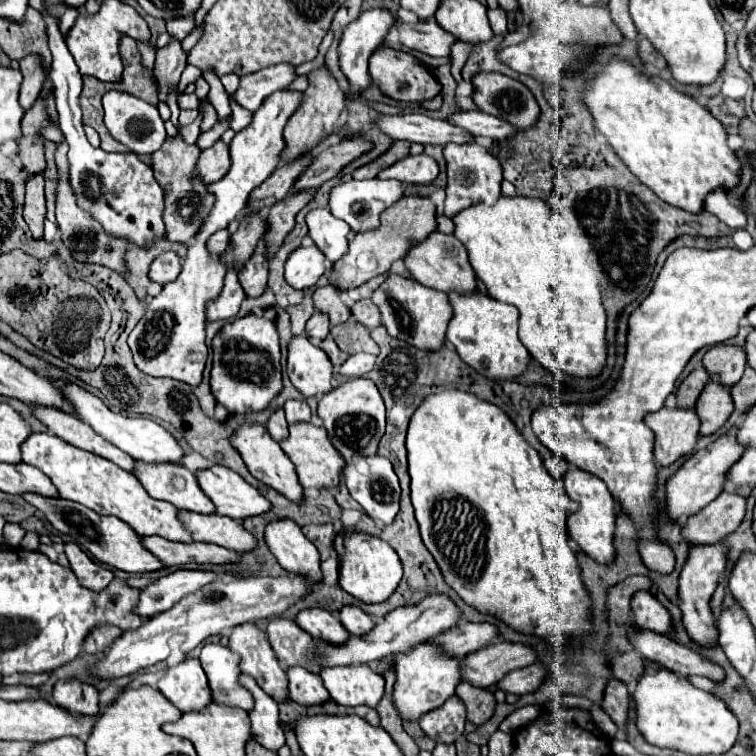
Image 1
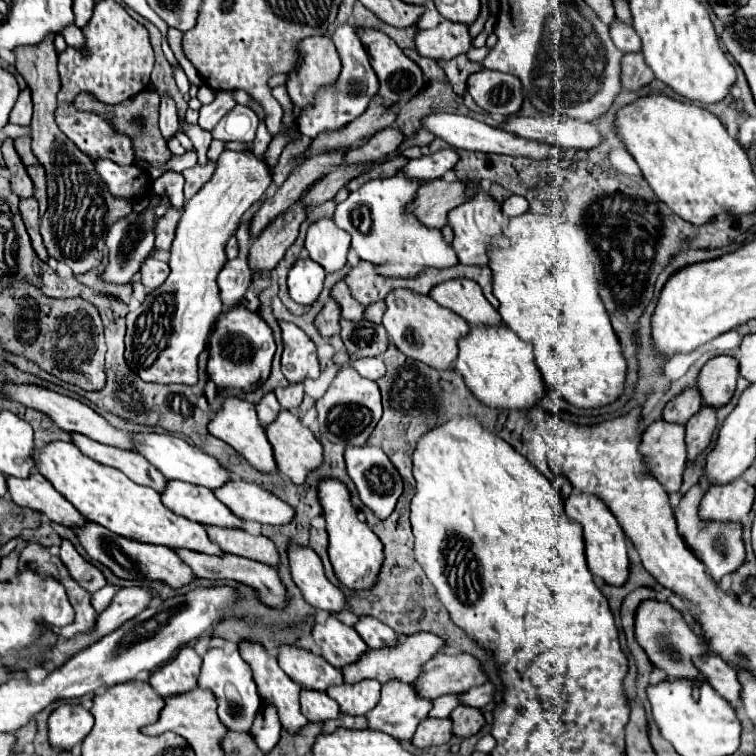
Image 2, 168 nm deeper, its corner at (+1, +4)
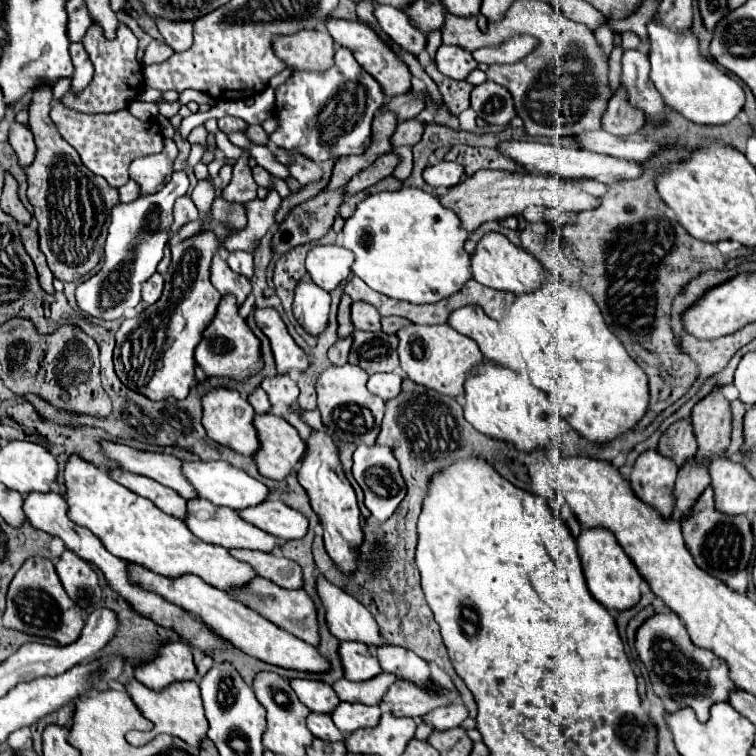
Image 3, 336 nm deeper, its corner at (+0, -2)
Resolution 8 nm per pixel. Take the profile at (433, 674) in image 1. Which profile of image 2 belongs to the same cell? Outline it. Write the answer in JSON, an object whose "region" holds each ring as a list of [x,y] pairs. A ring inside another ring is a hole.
{"region":[[[387,682],[381,688],[381,702],[365,716],[367,718],[367,728],[385,732],[385,734],[389,734],[397,740],[409,740],[409,738],[413,738],[417,724],[427,718],[431,706],[433,706],[433,702],[427,702],[427,700],[419,698],[415,694],[415,690],[411,690],[411,684]]]}

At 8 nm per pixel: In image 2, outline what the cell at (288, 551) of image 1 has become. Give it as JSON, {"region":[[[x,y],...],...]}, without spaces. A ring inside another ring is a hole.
{"region":[[[291,546],[289,556],[291,556],[289,564],[291,564],[293,582],[299,586],[305,600],[313,608],[325,610],[329,614],[339,614],[343,610],[349,610],[345,594],[327,580],[323,564],[311,548]]]}

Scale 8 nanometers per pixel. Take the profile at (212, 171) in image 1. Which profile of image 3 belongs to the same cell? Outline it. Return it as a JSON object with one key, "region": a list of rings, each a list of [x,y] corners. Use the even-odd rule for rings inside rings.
{"region":[[[186,194],[186,196],[180,196],[174,204],[174,224],[172,224],[170,234],[174,234],[184,222],[190,222],[190,220],[198,220],[198,208],[194,200]]]}

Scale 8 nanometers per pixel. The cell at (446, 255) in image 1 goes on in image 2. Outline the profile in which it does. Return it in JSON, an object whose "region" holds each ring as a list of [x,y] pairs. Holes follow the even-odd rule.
{"region":[[[465,278],[449,280],[431,290],[431,298],[459,314],[471,326],[497,326],[503,324],[499,312],[485,300],[481,288]]]}

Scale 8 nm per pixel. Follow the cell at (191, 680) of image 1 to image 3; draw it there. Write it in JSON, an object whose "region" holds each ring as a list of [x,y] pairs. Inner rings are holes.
{"region":[[[182,642],[166,644],[152,662],[136,668],[136,680],[154,692],[162,692],[174,682],[194,680],[196,674],[192,652]]]}

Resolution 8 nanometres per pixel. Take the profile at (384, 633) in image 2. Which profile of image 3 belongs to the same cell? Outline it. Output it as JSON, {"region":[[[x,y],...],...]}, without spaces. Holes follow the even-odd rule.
{"region":[[[382,644],[382,646],[374,648],[374,654],[384,672],[392,672],[398,678],[408,678],[408,680],[412,680],[416,684],[424,684],[424,686],[428,686],[432,682],[426,662],[408,648],[394,646],[394,644]]]}

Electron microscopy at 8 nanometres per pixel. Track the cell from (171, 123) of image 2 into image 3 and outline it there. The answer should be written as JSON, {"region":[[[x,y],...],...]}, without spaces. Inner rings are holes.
{"region":[[[164,138],[164,148],[158,154],[138,158],[130,164],[130,178],[142,188],[142,194],[158,192],[172,176],[172,166],[178,156],[178,148],[172,138]]]}

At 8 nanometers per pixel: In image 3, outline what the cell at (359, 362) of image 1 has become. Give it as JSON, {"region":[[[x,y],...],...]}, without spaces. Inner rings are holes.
{"region":[[[376,372],[368,378],[368,390],[380,396],[382,400],[388,400],[400,392],[400,384],[404,380],[404,372]]]}

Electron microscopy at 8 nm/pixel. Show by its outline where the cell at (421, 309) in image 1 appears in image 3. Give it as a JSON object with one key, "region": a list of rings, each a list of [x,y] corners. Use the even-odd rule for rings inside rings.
{"region":[[[410,324],[406,328],[400,328],[396,336],[398,336],[400,368],[406,372],[406,376],[418,384],[424,384],[426,388],[438,390],[440,394],[448,394],[452,398],[464,392],[464,380],[468,370],[474,364],[482,362],[482,352],[478,350],[476,342],[456,332],[448,324],[434,324],[434,326]]]}

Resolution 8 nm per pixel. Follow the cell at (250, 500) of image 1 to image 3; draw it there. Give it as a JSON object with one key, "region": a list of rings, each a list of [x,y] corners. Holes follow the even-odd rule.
{"region":[[[266,498],[256,506],[248,506],[236,510],[246,522],[254,524],[256,528],[280,538],[280,540],[294,540],[302,538],[308,530],[308,520],[294,508],[286,506],[280,500]]]}

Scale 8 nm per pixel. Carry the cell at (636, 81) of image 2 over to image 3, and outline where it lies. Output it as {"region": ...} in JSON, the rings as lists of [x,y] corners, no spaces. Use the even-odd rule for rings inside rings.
{"region":[[[620,86],[612,96],[606,114],[602,116],[602,128],[612,134],[634,134],[644,126],[644,114],[640,108],[632,106]]]}

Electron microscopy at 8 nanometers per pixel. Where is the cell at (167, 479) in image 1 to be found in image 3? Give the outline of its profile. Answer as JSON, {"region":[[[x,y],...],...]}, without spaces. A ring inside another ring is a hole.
{"region":[[[190,498],[188,500],[184,524],[200,540],[212,542],[212,544],[220,544],[224,548],[246,548],[246,550],[272,552],[278,546],[278,538],[274,538],[272,534],[266,534],[260,528],[254,528],[252,524],[242,520],[232,508],[218,508],[218,506],[214,506],[212,502],[208,502],[204,498]]]}

